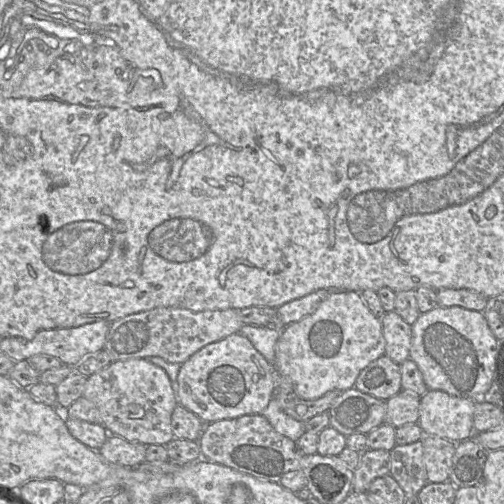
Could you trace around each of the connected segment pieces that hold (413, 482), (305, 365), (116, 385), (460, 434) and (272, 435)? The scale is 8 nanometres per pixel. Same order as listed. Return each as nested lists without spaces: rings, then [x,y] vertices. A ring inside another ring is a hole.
[[[422,440],[406,445],[395,445],[389,453],[389,474],[397,481],[406,496],[417,495],[428,483],[423,463]]]
[[[331,291],[310,315],[281,330],[276,343],[273,366],[278,376],[292,382],[299,398],[313,400],[332,390],[344,392],[354,387],[359,373],[372,361],[384,355],[385,347],[381,319],[372,314],[361,293]]]
[[[132,358],[113,361],[104,369],[89,376],[82,395],[92,402],[101,415],[110,435],[144,445],[166,445],[174,437],[171,416],[179,404],[167,373],[148,359]]]
[[[428,390],[420,397],[419,421],[424,435],[435,435],[454,443],[469,439],[473,433],[476,401]]]
[[[262,414],[205,423],[198,440],[201,459],[217,463],[259,480],[279,482],[287,472],[299,470],[303,455],[296,441],[275,431]]]

